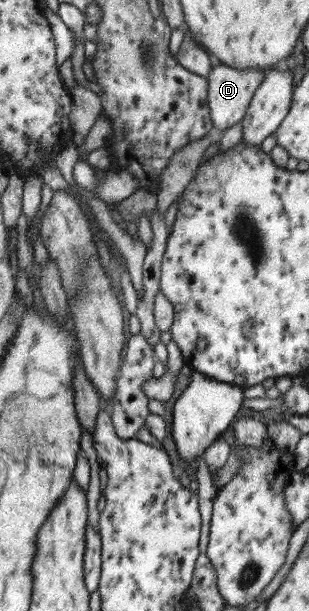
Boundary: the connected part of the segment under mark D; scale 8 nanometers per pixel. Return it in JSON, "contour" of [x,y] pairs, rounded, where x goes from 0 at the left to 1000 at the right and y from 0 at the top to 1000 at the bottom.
{"contour":[[[699,100],[689,101],[683,115],[667,126],[670,137],[670,178],[683,195],[686,216],[696,221],[738,213],[748,206],[770,203],[799,182],[819,152],[851,133],[858,115],[790,113],[764,115]]]}

